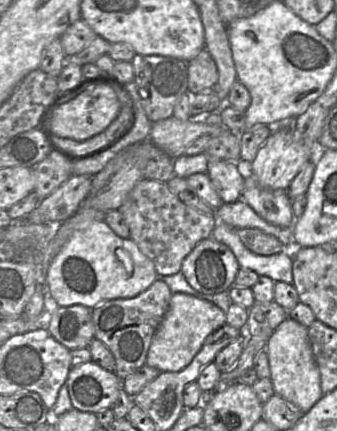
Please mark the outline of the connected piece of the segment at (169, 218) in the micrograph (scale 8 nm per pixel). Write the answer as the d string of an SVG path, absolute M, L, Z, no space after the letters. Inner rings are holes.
M142 179L128 194L119 208L130 230L130 238L139 249L149 257L155 265L158 274L174 275L181 271L185 257L203 239L209 238L215 227L215 216L206 215L185 205L168 188L166 182L154 179Z

